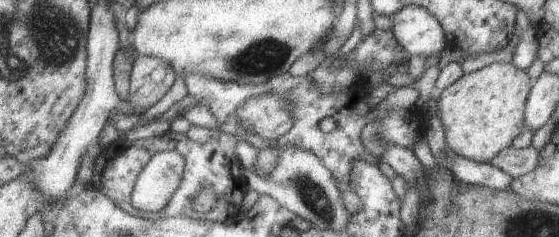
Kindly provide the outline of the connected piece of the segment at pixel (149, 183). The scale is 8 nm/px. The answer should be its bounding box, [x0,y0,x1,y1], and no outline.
[133,151,187,213]

